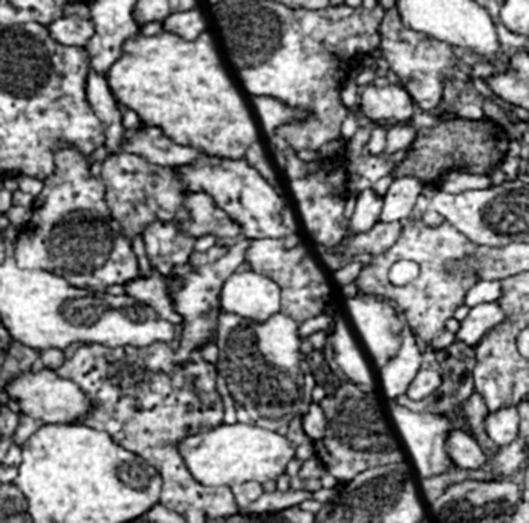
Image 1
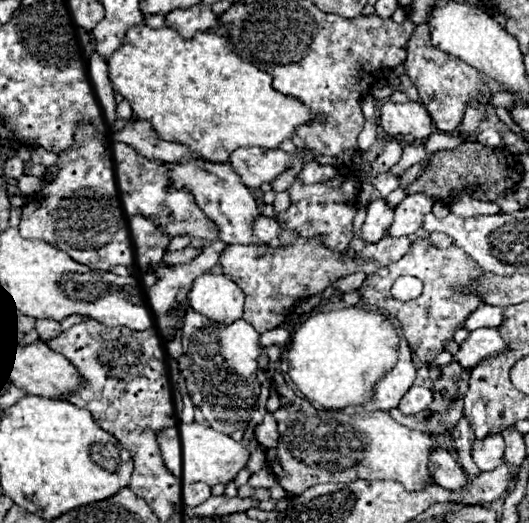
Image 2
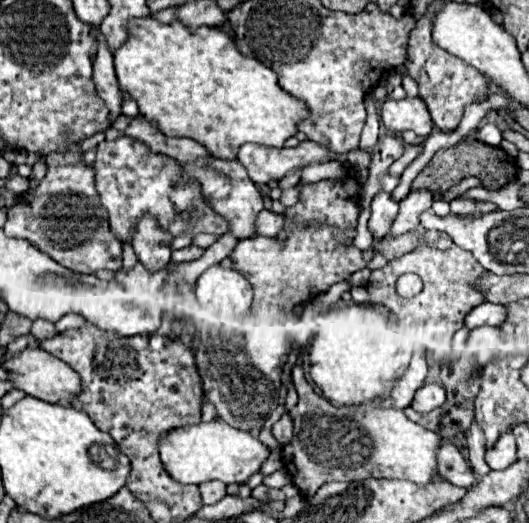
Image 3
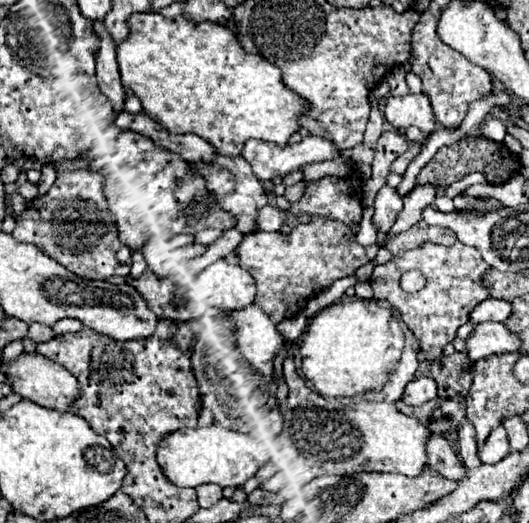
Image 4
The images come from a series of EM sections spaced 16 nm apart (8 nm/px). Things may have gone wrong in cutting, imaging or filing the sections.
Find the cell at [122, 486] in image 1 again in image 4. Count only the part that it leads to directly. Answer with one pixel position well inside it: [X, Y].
[40, 454]

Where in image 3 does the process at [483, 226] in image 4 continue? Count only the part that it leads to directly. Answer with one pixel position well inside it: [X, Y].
[521, 241]

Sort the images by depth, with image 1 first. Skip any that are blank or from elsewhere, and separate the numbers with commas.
1, 2, 3, 4

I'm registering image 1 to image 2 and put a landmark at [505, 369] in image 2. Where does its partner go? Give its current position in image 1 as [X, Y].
[511, 340]

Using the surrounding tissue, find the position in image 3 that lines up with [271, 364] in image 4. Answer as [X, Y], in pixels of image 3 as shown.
[280, 370]

